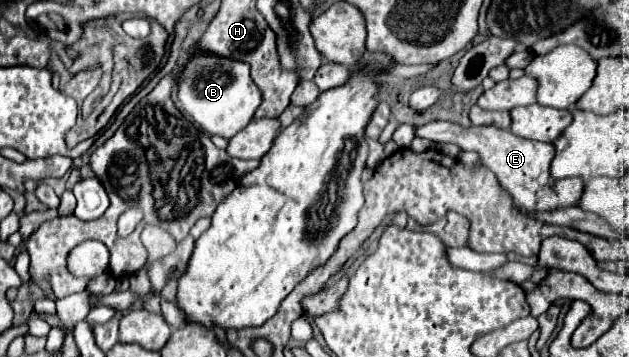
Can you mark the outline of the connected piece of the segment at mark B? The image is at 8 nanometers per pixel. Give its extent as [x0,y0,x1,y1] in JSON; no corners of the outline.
[177,51,261,139]

